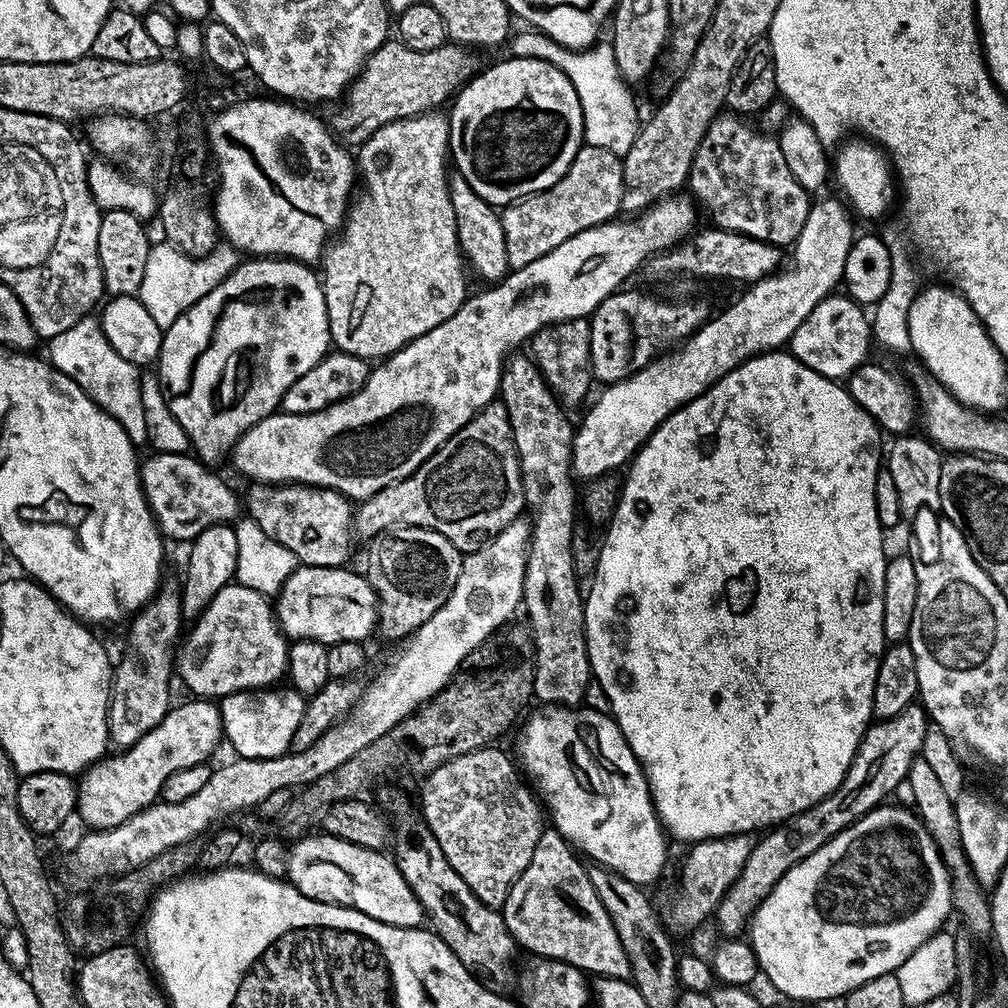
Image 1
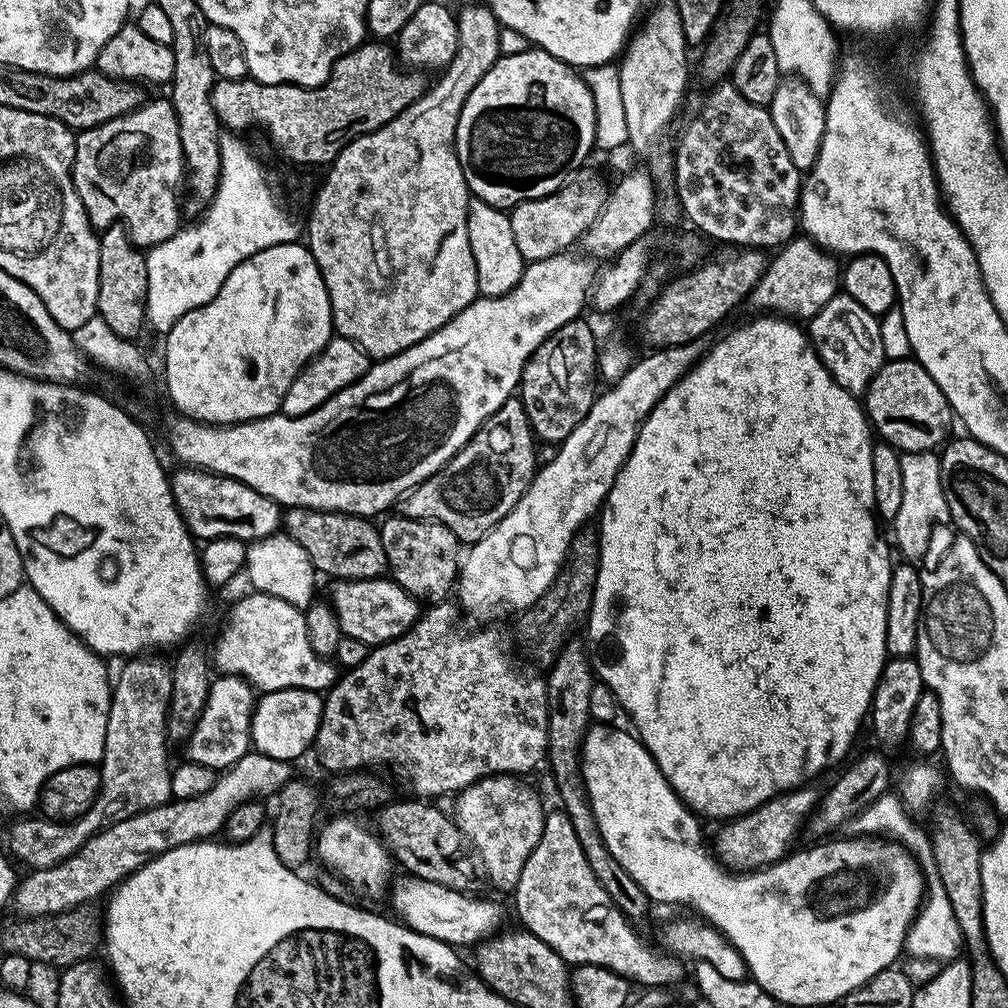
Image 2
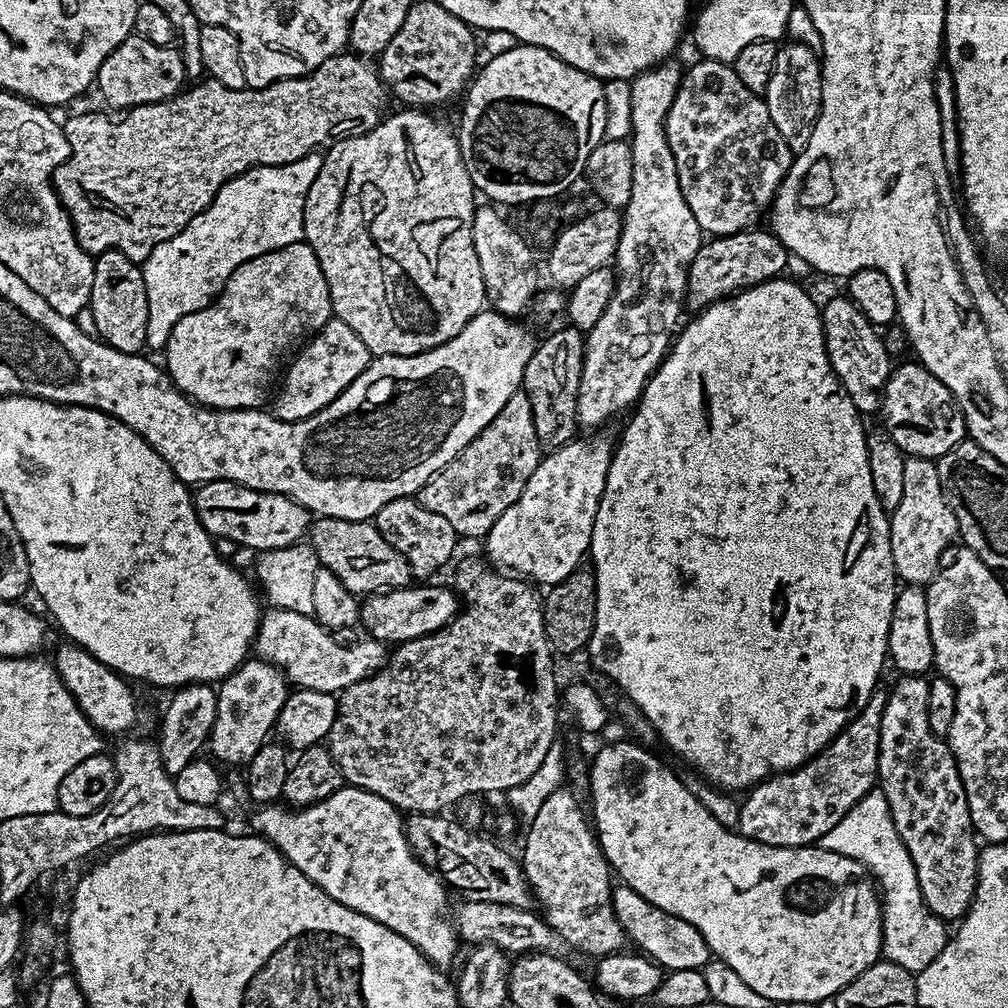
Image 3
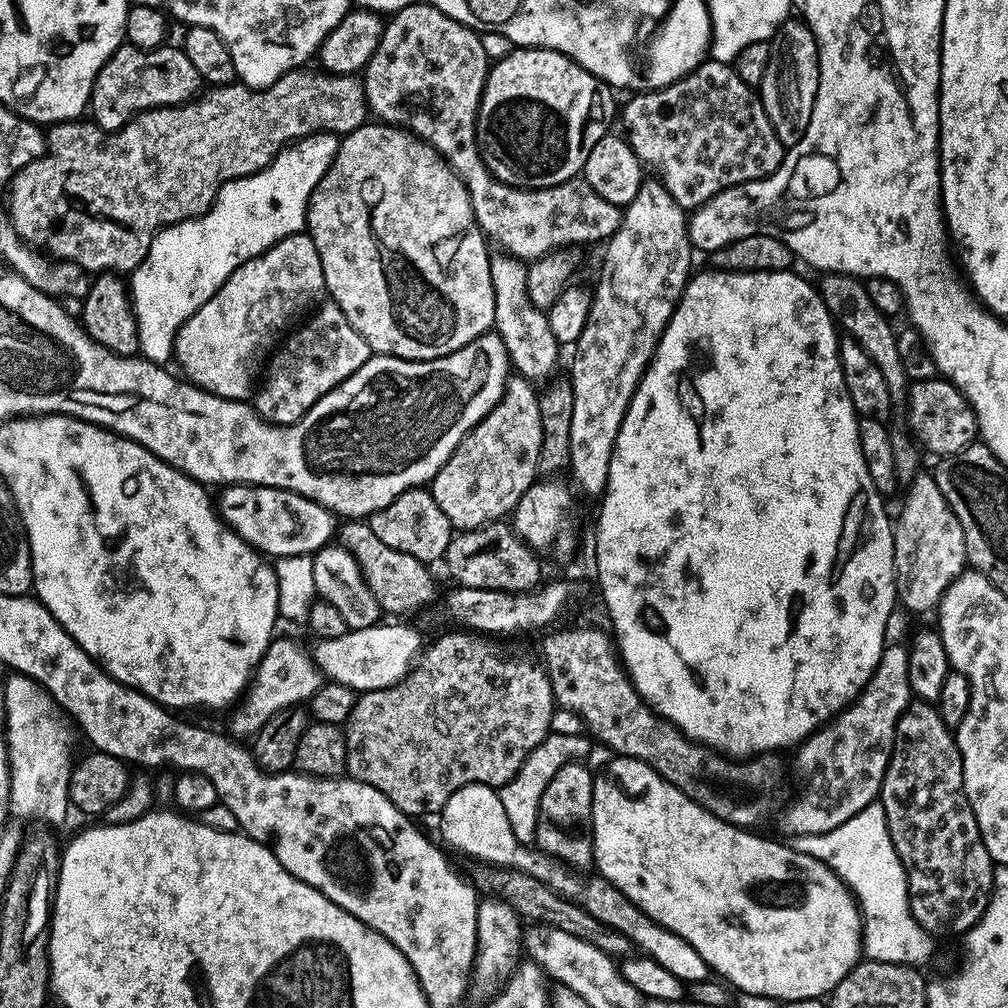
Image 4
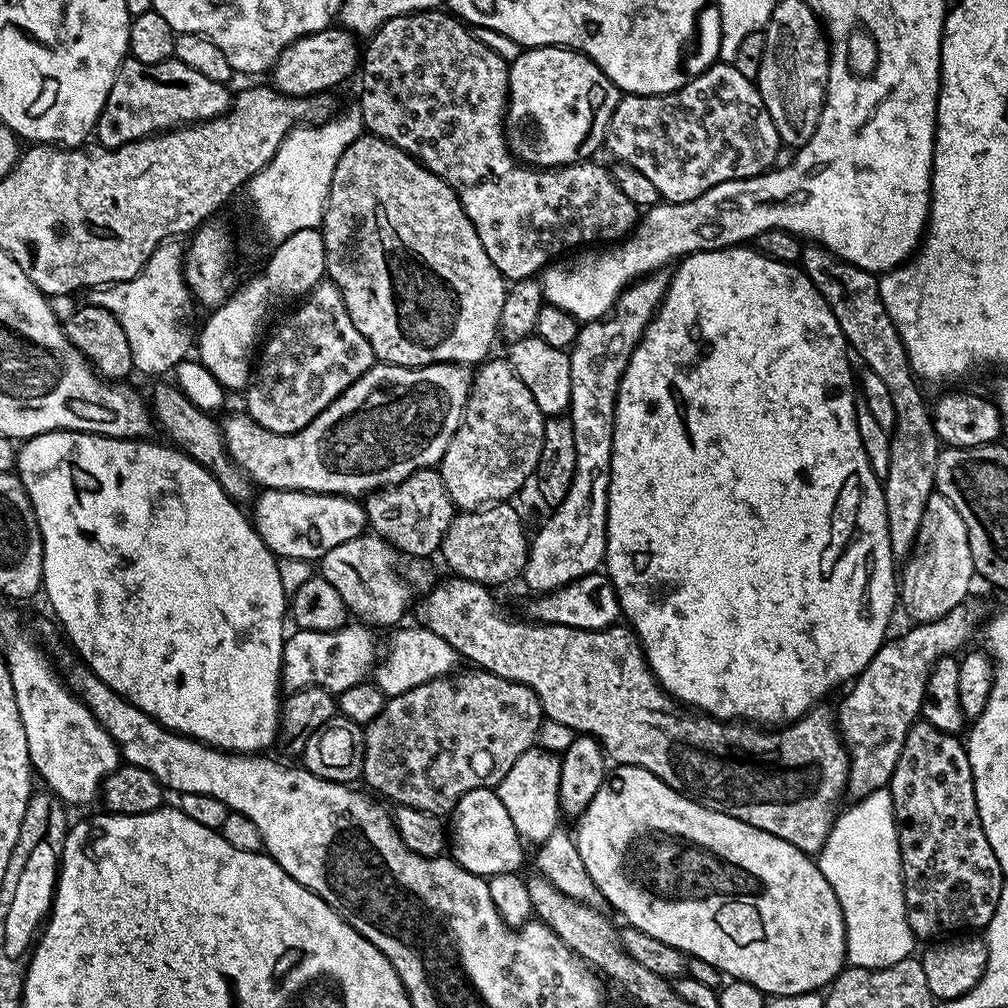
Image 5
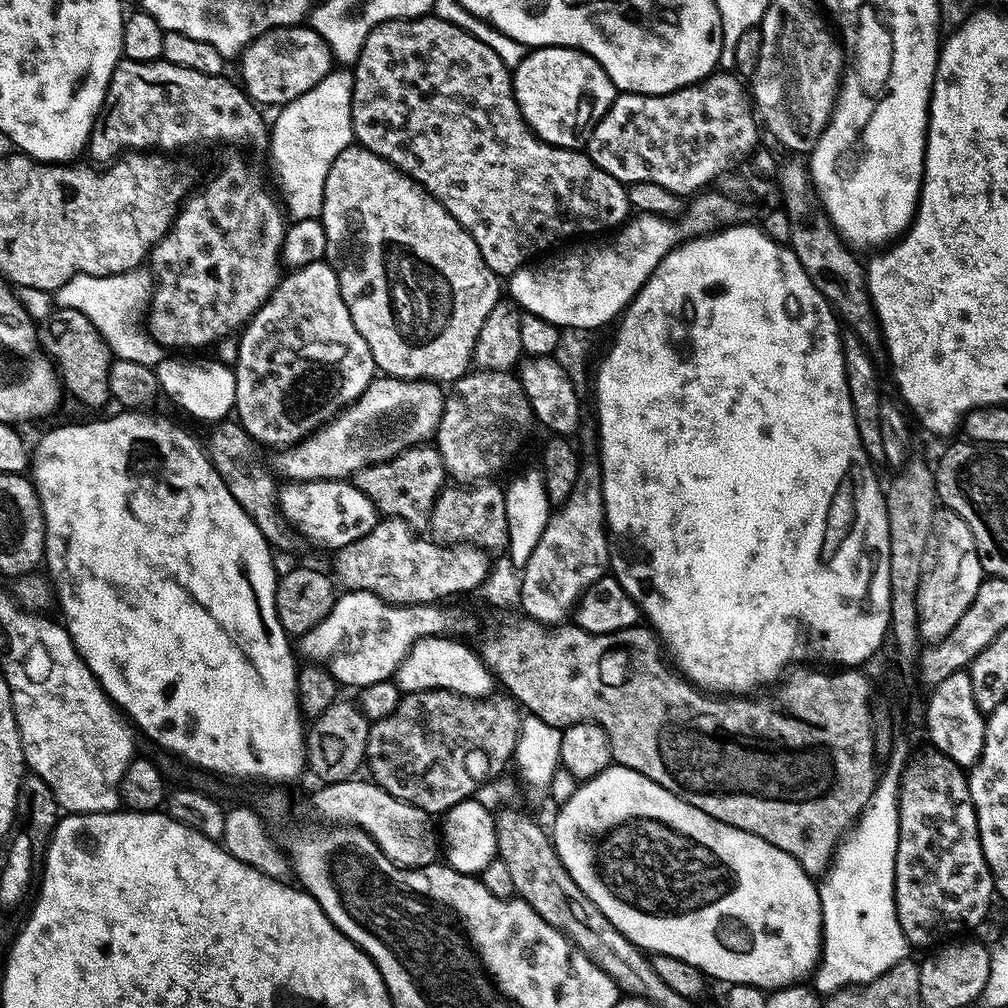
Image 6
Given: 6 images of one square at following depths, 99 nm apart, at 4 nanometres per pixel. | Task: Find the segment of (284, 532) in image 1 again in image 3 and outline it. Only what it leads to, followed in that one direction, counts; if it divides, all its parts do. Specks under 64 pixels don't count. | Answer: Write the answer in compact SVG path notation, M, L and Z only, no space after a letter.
M321 516L310 524L310 543L321 565L331 570L354 594L371 594L390 588L406 588L414 577L406 558L382 538L375 523Z

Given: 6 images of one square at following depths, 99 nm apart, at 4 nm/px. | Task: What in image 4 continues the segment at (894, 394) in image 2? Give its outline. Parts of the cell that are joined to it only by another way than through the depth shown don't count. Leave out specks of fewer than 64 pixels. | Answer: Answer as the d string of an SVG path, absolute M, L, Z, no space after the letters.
M943 378L920 380L906 393L910 431L919 447L937 452L937 457L953 456L977 439L976 415L959 388Z

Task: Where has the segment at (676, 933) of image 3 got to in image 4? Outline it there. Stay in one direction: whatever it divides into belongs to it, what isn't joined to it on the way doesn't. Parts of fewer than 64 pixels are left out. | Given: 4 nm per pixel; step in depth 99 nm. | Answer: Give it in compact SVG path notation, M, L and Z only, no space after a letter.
M467 784L462 786L462 790L454 790L444 809L438 813L438 820L445 842L450 847L473 856L473 861L505 868L518 868L521 872L528 872L534 878L549 884L559 896L583 906L590 915L598 918L606 926L626 934L643 953L651 956L662 966L666 966L666 970L670 970L670 974L674 974L679 980L695 982L709 979L708 963L700 957L698 950L694 950L690 942L672 932L671 928L664 928L657 924L630 898L626 898L626 894L622 894L620 888L615 888L603 876L593 874L587 880L584 877L587 875L573 870L564 861L547 854L541 855L539 857L541 860L536 860L532 864L529 849L516 840L514 831L510 828L510 821L506 811L503 810L497 789L488 784Z

